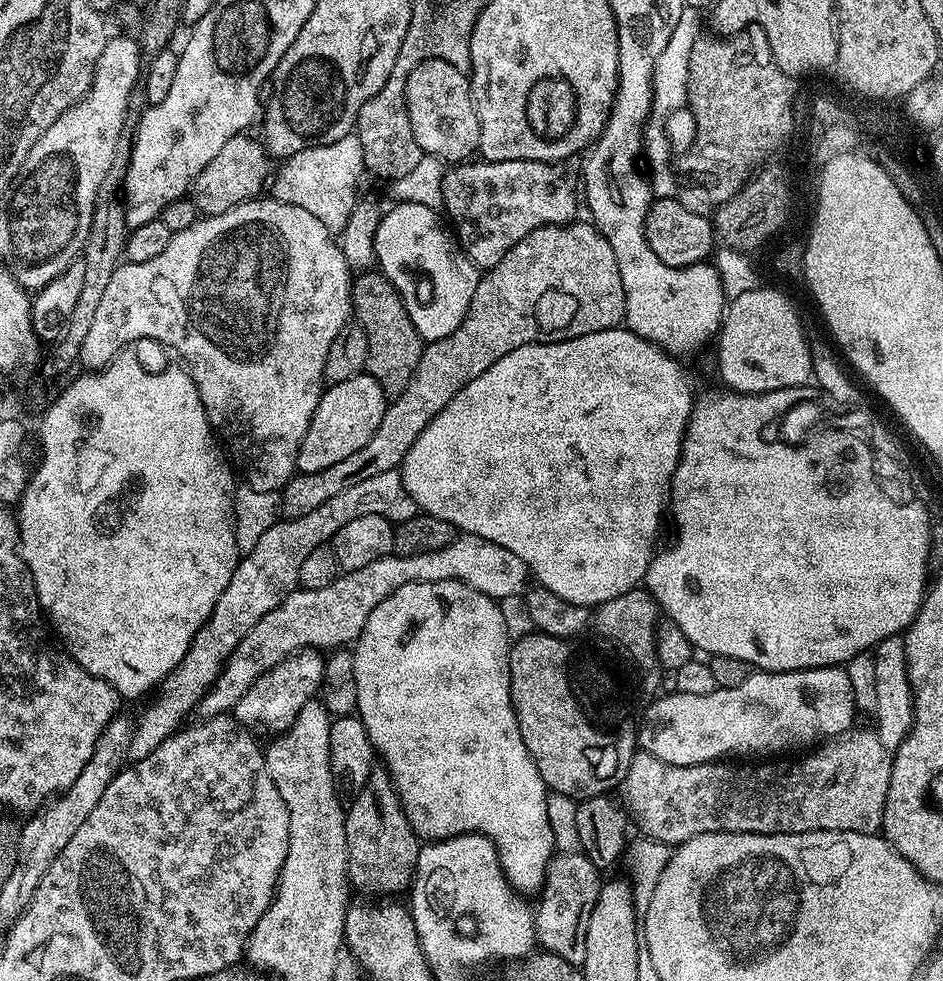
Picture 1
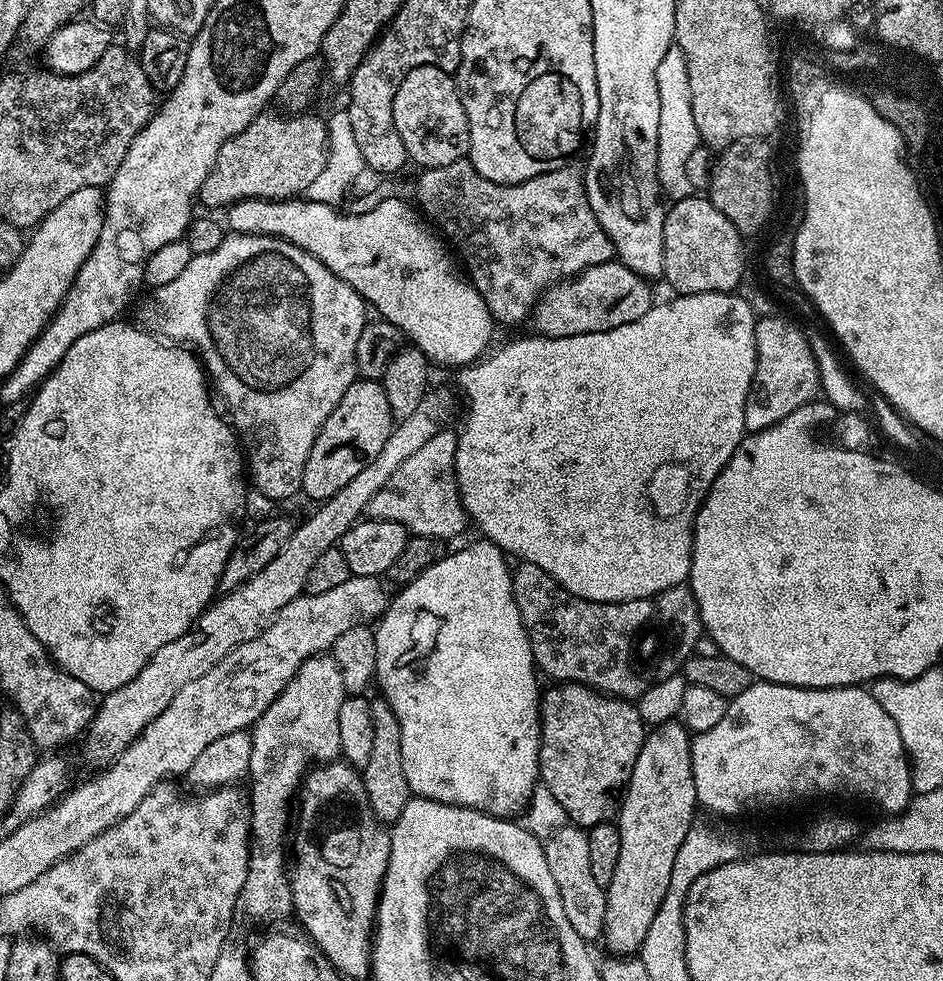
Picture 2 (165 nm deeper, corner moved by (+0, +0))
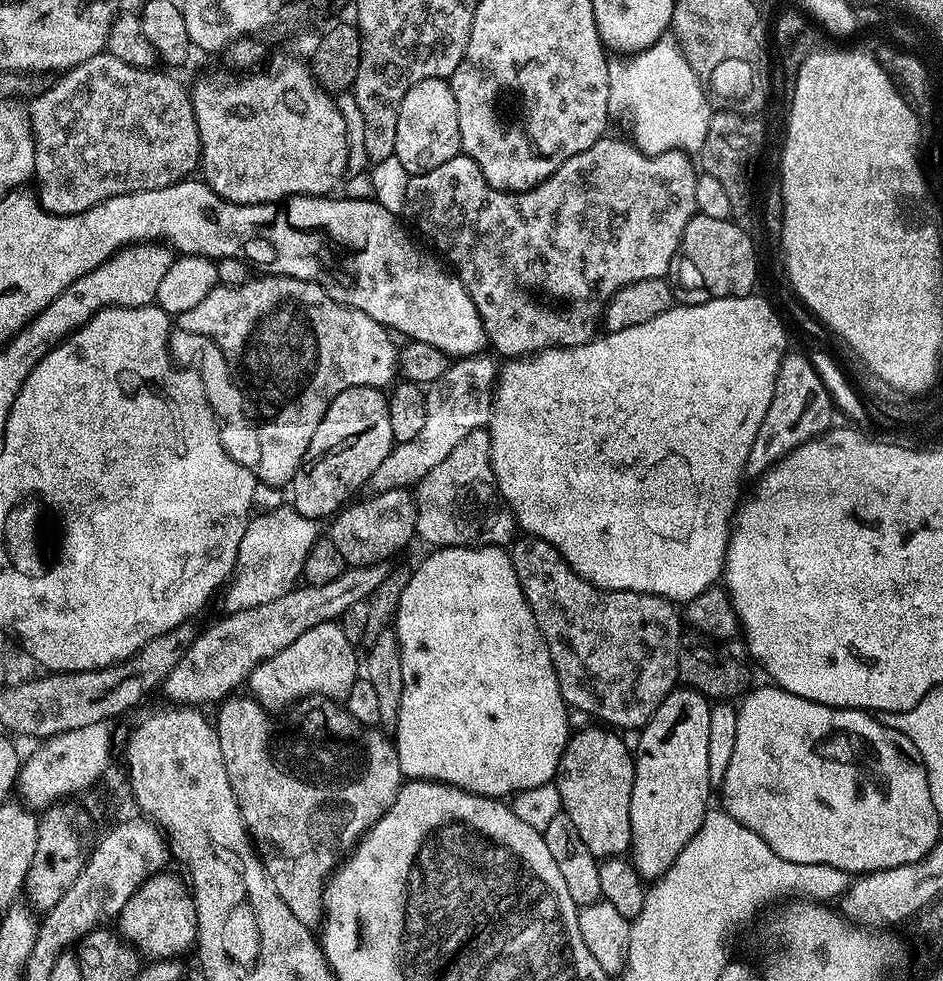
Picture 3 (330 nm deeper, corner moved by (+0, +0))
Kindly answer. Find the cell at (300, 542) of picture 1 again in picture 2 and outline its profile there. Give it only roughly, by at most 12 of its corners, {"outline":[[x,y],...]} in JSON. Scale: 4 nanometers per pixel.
{"outline":[[457,433],[414,450],[370,498],[367,519],[452,540],[469,527]]}

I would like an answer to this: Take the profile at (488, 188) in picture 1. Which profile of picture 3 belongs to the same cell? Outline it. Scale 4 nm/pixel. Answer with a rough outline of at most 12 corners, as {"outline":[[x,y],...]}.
{"outline":[[605,134],[524,192],[463,154],[415,231],[504,358],[597,335],[697,215],[687,152]]}

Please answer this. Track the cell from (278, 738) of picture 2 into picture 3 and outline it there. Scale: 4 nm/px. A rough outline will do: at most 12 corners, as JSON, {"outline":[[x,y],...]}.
{"outline":[[339,623],[316,625],[246,684],[267,710],[340,702],[358,677]]}

